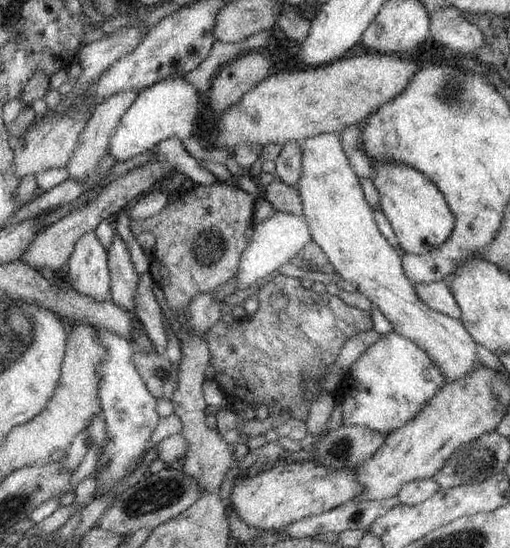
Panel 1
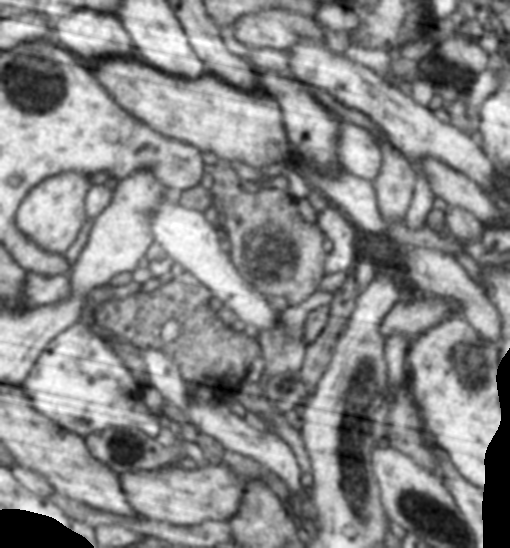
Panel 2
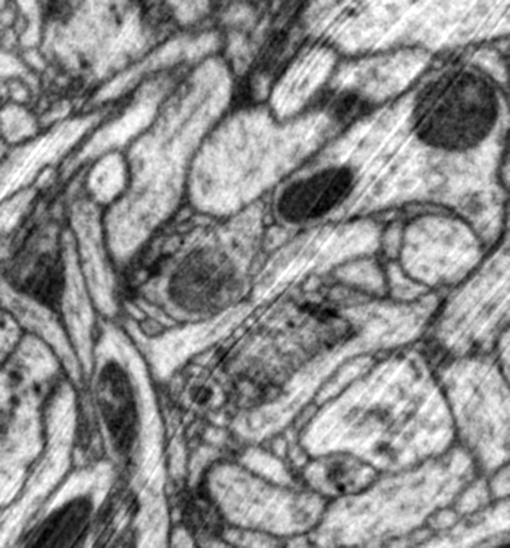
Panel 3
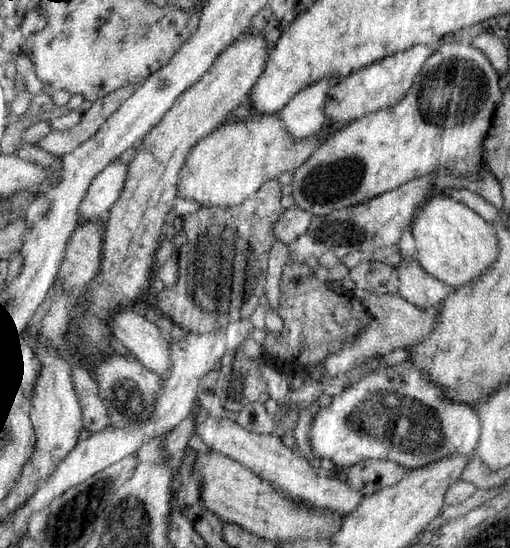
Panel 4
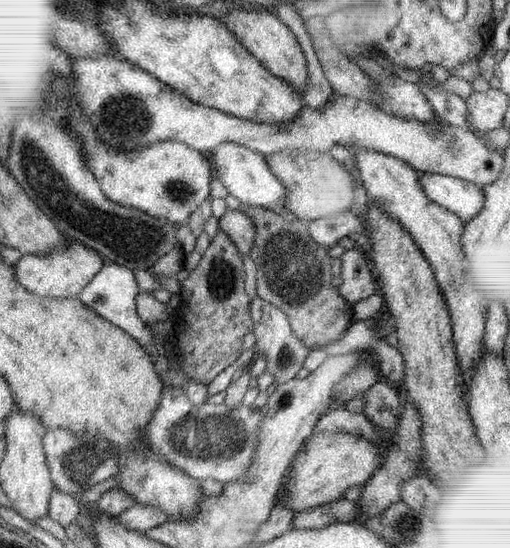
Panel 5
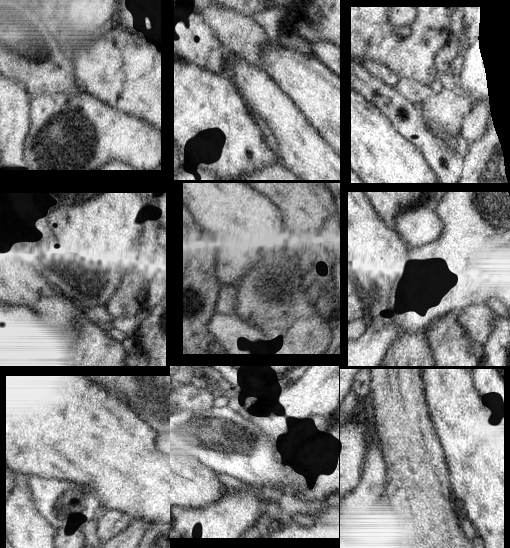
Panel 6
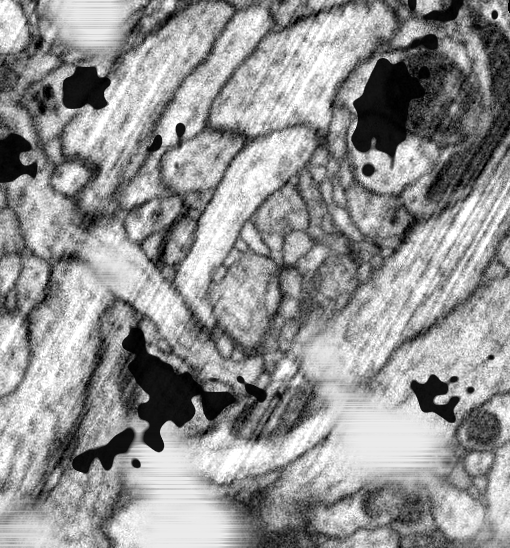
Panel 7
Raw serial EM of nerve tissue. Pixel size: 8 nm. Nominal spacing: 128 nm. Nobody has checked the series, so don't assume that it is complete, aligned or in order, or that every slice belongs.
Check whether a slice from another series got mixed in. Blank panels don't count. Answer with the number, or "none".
none

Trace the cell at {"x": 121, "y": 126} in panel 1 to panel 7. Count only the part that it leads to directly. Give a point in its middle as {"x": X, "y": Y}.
{"x": 70, "y": 178}

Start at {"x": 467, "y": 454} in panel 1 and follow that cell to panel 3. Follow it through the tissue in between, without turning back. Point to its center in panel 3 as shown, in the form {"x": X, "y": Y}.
{"x": 506, "y": 483}

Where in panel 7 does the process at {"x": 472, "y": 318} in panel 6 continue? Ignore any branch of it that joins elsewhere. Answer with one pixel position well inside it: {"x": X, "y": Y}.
{"x": 32, "y": 284}

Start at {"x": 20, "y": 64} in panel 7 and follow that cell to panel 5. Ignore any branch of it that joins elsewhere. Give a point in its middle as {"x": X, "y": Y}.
{"x": 485, "y": 110}

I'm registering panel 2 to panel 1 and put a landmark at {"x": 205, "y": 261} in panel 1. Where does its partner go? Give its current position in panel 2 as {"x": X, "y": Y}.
{"x": 269, "y": 269}

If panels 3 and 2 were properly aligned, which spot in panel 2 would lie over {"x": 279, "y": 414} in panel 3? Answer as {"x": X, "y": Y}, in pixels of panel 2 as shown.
{"x": 185, "y": 398}

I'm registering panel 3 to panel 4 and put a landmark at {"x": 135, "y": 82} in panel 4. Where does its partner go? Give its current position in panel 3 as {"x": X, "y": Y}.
{"x": 129, "y": 77}

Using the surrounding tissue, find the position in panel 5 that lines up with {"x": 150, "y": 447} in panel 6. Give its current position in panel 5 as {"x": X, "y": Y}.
{"x": 161, "y": 429}

